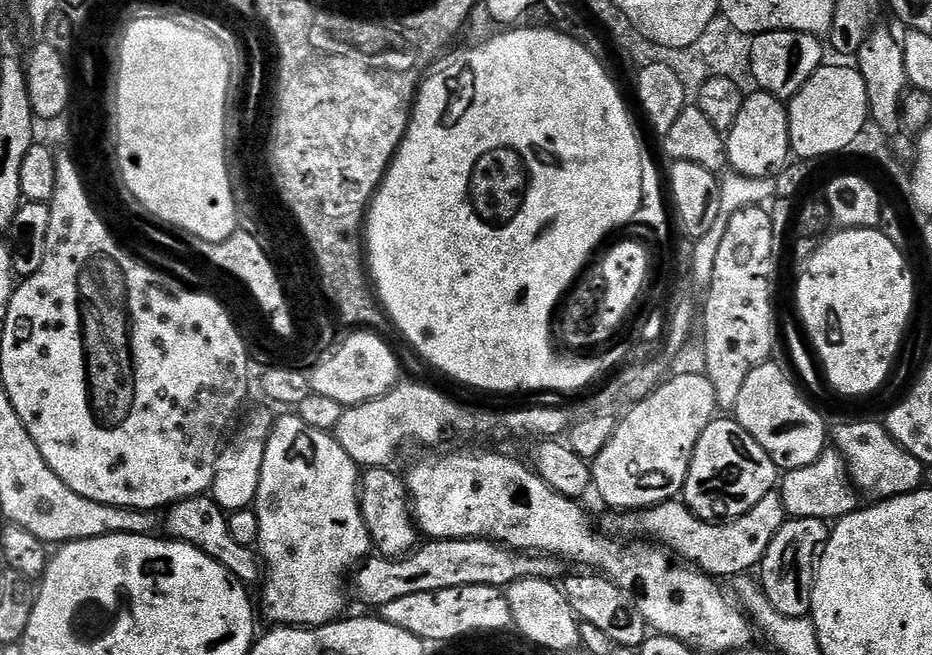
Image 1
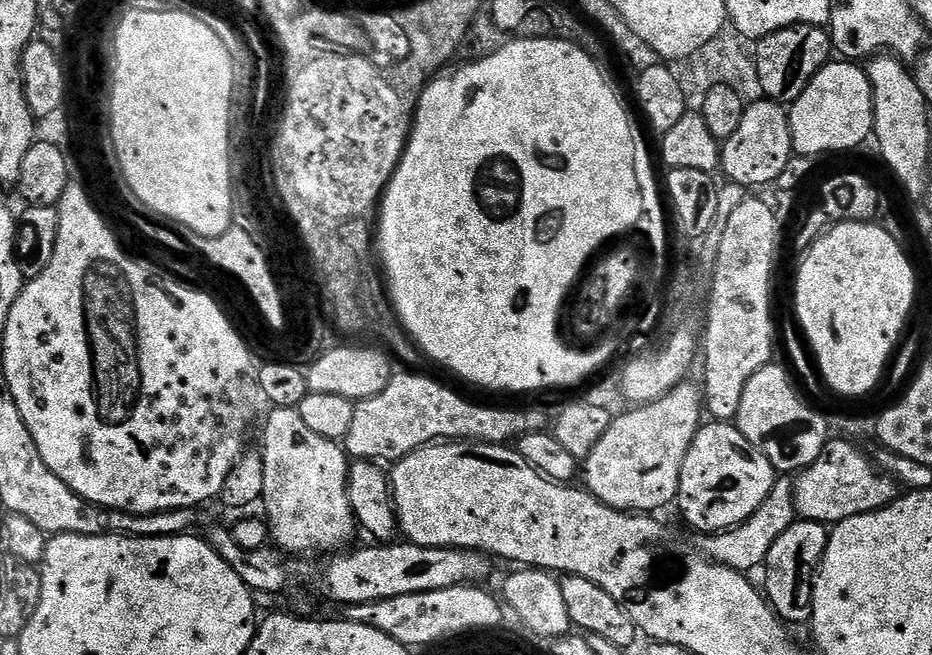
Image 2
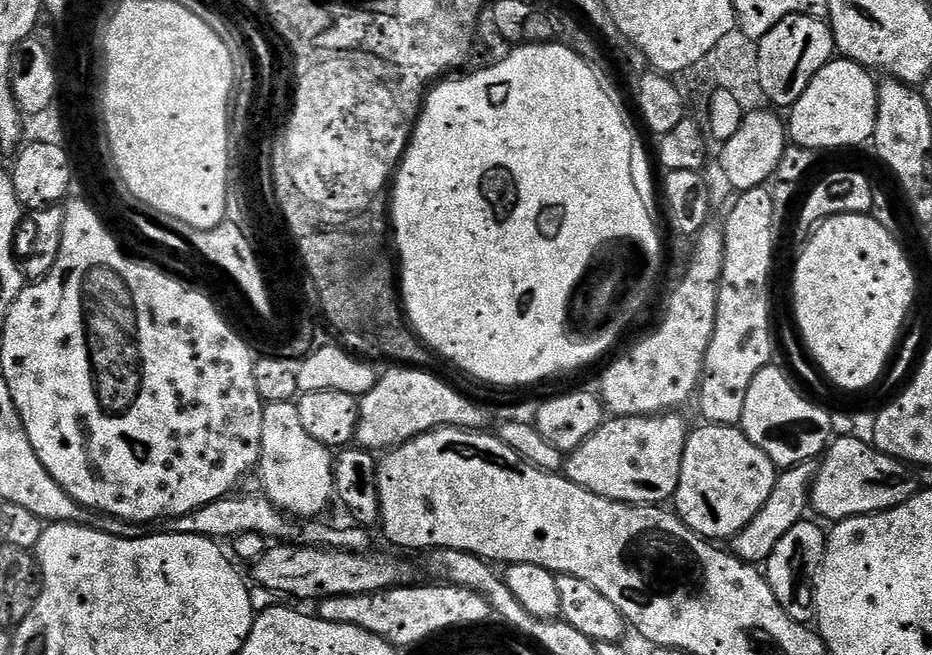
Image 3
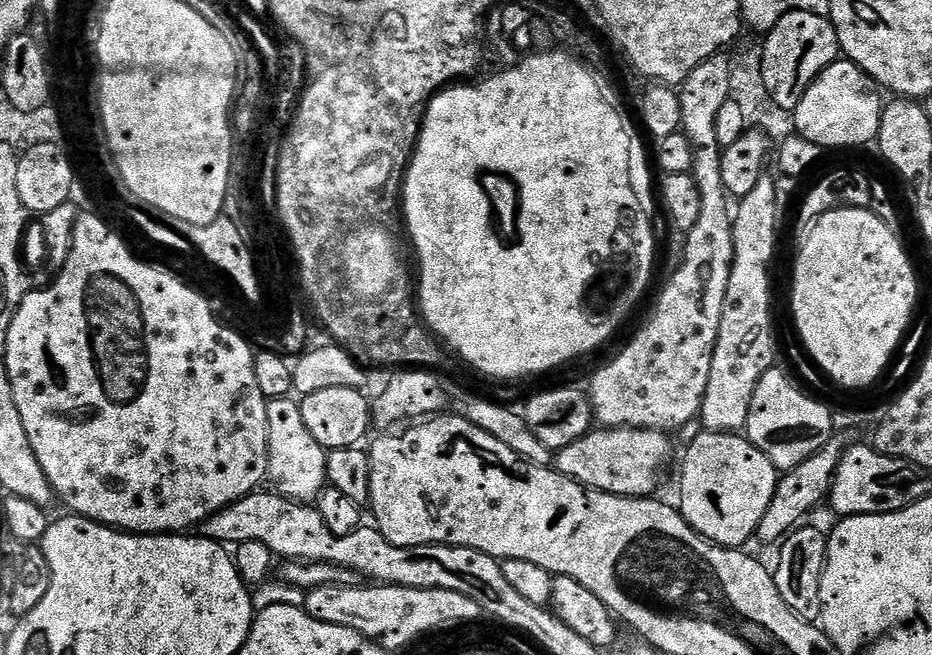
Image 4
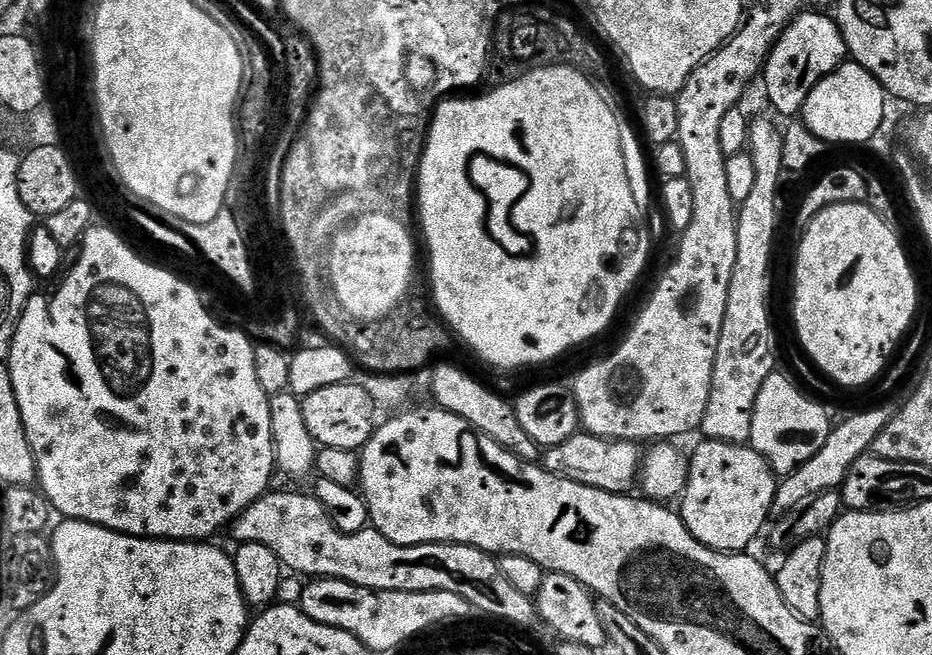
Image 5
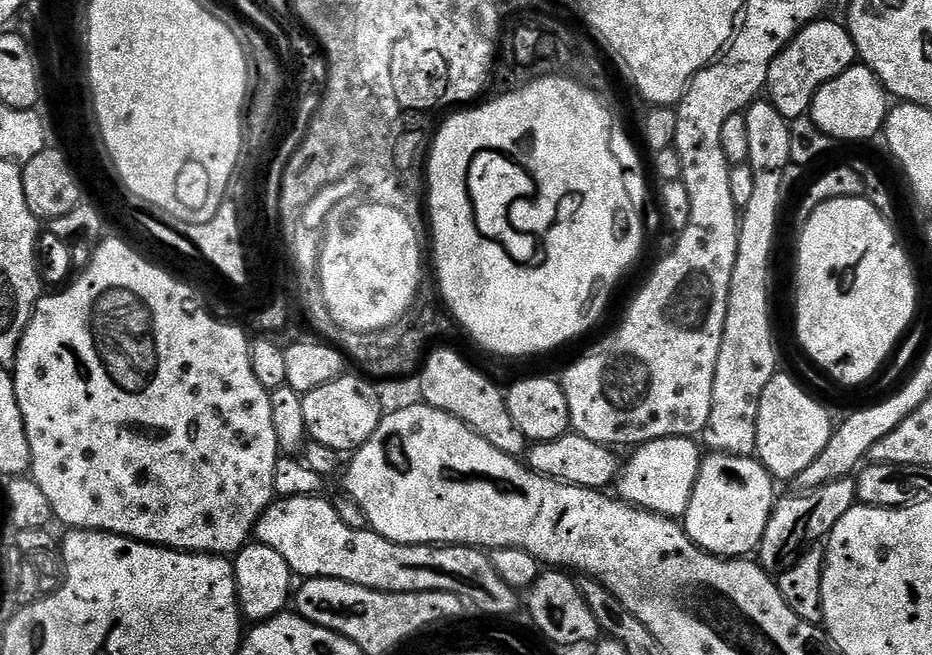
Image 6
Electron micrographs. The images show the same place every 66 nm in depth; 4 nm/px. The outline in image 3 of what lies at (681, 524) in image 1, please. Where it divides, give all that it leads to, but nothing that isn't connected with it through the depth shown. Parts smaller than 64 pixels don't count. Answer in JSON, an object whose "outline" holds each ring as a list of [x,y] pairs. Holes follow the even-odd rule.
{"outline":[[[809,462],[785,468],[776,477],[776,485],[762,510],[731,541],[730,548],[739,560],[753,566],[763,565],[770,558],[774,546],[778,544],[796,524],[800,523],[810,508],[812,499],[812,479],[816,476],[817,465]]]}

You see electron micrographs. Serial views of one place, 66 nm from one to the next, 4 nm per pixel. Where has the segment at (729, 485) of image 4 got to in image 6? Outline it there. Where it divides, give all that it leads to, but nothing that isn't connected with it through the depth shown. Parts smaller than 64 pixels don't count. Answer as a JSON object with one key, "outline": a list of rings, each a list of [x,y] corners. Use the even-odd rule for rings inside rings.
{"outline":[[[709,451],[701,459],[698,478],[690,494],[682,523],[684,533],[703,552],[725,558],[748,558],[759,549],[766,522],[774,505],[768,501],[768,487],[774,477],[759,459]]]}

